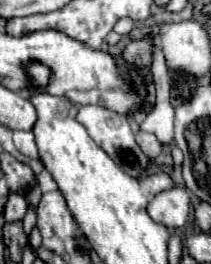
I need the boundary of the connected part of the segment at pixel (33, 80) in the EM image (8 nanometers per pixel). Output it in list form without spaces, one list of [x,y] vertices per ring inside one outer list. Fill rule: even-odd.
[[[30,61],[30,63],[26,65],[26,75],[28,75],[32,87],[42,89],[42,87],[48,85],[48,81],[50,81],[50,77],[52,77],[52,69],[50,69],[48,65],[40,63],[40,61]]]

